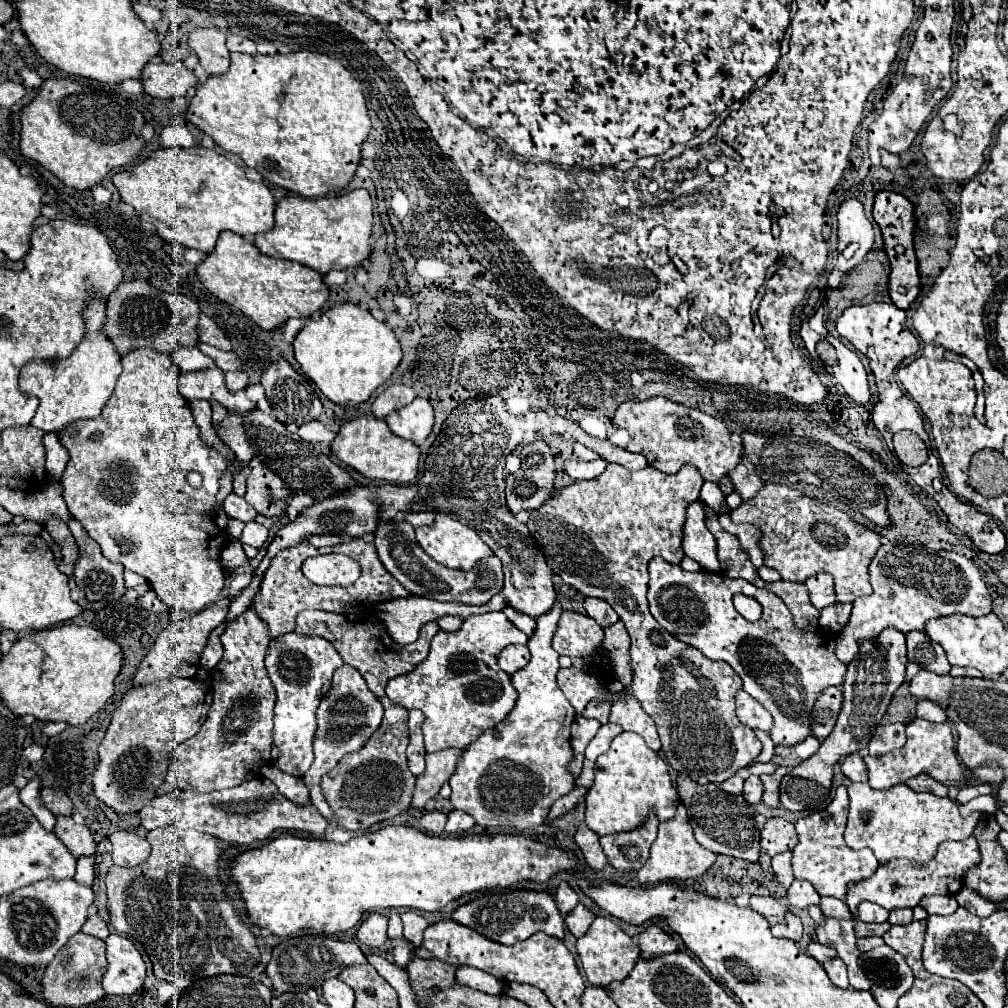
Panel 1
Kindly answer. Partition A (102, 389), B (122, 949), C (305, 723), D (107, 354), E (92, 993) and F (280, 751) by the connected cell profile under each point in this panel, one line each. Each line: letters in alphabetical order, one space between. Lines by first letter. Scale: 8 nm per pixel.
A D
B
C F
E

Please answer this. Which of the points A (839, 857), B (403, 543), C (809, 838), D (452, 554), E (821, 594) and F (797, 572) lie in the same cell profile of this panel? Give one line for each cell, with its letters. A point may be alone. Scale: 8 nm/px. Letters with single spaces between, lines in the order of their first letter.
A C
B
D
E
F

